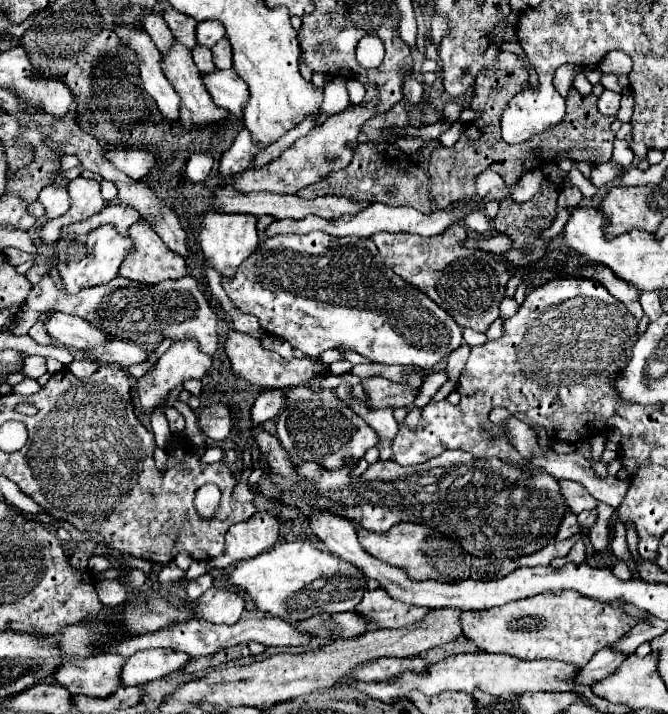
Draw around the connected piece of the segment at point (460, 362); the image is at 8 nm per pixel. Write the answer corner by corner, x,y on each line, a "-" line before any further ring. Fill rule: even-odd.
462,344
458,350
454,350
452,354
450,354
450,358
448,358
448,366
446,366
446,372
448,372
448,378
450,380
458,380
458,376
460,376
460,372
462,372
462,368
464,368
464,364
466,364
466,360
468,360
468,354
470,354
470,346
468,344

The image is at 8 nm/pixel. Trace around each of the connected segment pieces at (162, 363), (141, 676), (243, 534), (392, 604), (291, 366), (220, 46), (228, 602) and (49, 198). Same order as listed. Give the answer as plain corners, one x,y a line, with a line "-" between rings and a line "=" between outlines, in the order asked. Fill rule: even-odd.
176,340
158,360
156,368
146,374
144,378
138,380
138,386
136,386
136,398
142,406
144,412
152,412
160,400
164,400
168,396
168,392
174,388
174,386
182,386
184,380
190,380
190,378
202,378
206,374
206,370
212,366
212,358
208,354
204,354
200,348
198,348
198,342
196,340
=
166,648
140,650
128,658
122,670
124,686
142,686
146,682
164,678
190,662
190,656
184,652
174,652
=
256,512
250,520
234,524
226,532
226,550
208,560
208,566
226,570
242,560
262,554
278,540
278,528
280,522
276,518
268,516
266,512
=
378,588
366,592
356,612
366,620
376,622
380,628
402,628
422,620
430,612
430,608
402,604
400,600
394,600
386,590
=
232,328
228,332
228,340
226,340
226,354
228,354
228,358
232,362
232,370
234,370
234,374
238,378
244,378
250,384
256,384
256,386
260,386
264,390
306,384
310,378
316,378
320,374
328,374
330,372
330,366
328,364
322,364
320,360
312,360
312,358
284,360
280,354
262,348
260,346
260,340
252,338
248,334
240,334
240,332
232,330
=
228,38
218,40
218,44
212,48
212,60
218,68
232,68
232,48
=
212,586
196,604
200,604
198,618
214,624
236,624
244,610
244,598
224,586
=
50,184
40,192
40,202
46,208
46,218
48,220
62,216
70,208
68,190
64,186
56,186
56,184

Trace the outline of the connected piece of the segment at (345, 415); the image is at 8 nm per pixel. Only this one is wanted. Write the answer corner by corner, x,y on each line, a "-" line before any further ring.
294,388
288,392
286,406
278,418
278,440
304,462
318,462
324,468
340,468
344,458
360,460
366,450
380,442
378,434
358,414
342,404
332,390
312,392
308,388

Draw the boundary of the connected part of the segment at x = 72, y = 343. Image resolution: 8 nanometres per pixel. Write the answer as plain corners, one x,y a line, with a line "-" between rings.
62,312
50,314
46,322
46,330
62,346
76,348
76,350
88,350
88,348
96,348
110,342
110,336
106,336
102,330
94,328
86,320
68,316

